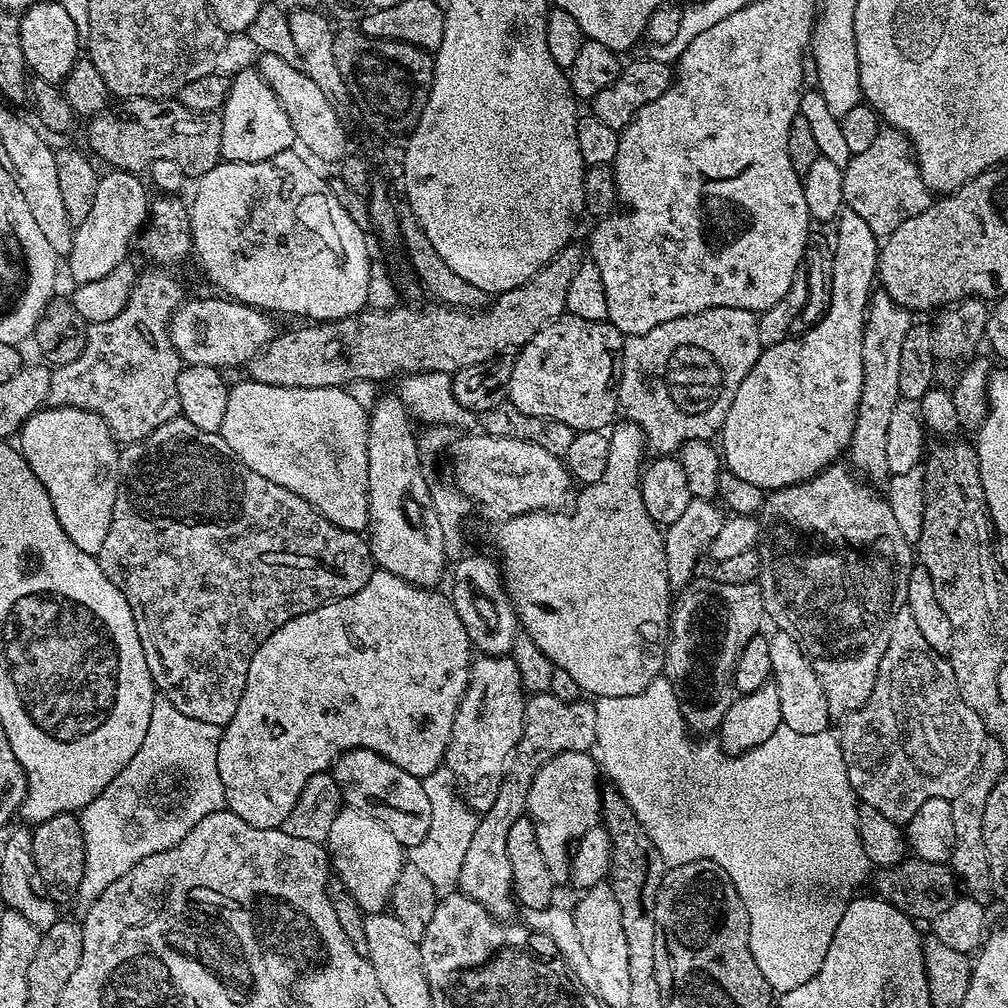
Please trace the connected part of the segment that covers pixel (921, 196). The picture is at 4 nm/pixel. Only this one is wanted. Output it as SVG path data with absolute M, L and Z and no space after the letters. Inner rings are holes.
M884 126L881 127L878 138L874 138L872 145L867 150L862 150L862 154L852 154L852 160L844 167L842 194L847 211L863 218L878 238L888 237L894 230L898 230L898 226L902 226L902 222L906 222L906 218L922 214L922 210L926 210L928 205L933 203L933 193L926 186L920 167L916 165L913 156L912 143L897 128Z

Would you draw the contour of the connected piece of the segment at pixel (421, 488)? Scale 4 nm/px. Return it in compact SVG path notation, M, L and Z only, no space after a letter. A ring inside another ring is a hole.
M381 395L370 410L368 417L368 527L366 539L368 549L372 551L372 559L376 568L386 570L390 574L398 574L410 584L419 588L435 589L444 572L444 535L438 516L434 514L430 483L424 478L424 470L420 466L420 448L416 445L416 432L412 429L414 420L407 412L399 395Z

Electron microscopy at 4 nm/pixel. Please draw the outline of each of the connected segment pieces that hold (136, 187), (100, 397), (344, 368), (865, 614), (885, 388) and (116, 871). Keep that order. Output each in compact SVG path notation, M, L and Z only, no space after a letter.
M108 170L108 173L105 171L101 175L98 194L94 194L94 206L90 206L90 214L86 214L81 224L75 225L72 233L72 249L67 254L66 263L73 285L106 278L110 270L129 259L128 247L131 244L133 247L138 233L145 227L150 215L149 189L145 181L140 179L137 173L119 170Z
M146 272L142 276L137 275L132 285L132 293L128 299L128 304L122 310L122 314L118 314L118 318L110 318L110 322L102 322L101 324L91 325L87 329L85 338L85 348L82 354L74 362L67 362L65 365L58 365L52 368L52 377L50 378L50 394L48 395L48 404L53 408L81 408L82 410L90 410L94 414L98 414L106 422L106 426L112 432L112 437L121 445L133 444L135 440L145 440L154 430L158 430L158 426L162 426L166 422L177 419L180 416L180 403L178 402L178 374L182 367L180 355L174 350L174 346L168 341L168 327L172 321L172 314L184 303L186 293L182 285L176 281L176 276L172 272Z
M573 242L567 244L549 264L539 268L532 279L527 280L522 286L518 286L514 290L506 290L499 293L489 303L486 308L478 308L469 310L467 308L449 308L441 306L435 302L429 303L429 308L403 308L397 306L390 309L372 309L361 310L347 316L341 320L325 320L323 322L312 322L308 328L292 328L289 332L284 330L277 331L276 336L272 339L257 356L252 359L246 366L246 372L251 379L262 382L266 386L290 386L291 388L344 388L347 385L353 384L356 380L370 380L373 382L381 382L380 380L388 380L391 376L399 377L401 374L419 374L426 371L442 371L449 374L462 371L464 367L478 366L479 363L486 363L488 360L494 360L502 357L504 353L515 353L517 350L524 347L530 342L530 338L534 338L534 334L538 334L538 330L542 330L552 320L557 320L558 317L565 315L566 312L566 289L570 286L571 279L574 278L574 270L578 270L578 266L585 263L586 252L578 246L579 243Z
M840 462L829 464L814 478L769 491L762 513L766 531L758 548L758 583L764 615L776 623L779 631L790 634L790 638L798 642L804 657L814 666L822 690L826 690L826 702L832 714L857 712L866 706L878 678L882 654L886 654L890 634L894 634L896 615L908 603L910 574L914 567L914 545L902 534L887 499L858 478L851 467L842 465Z
M883 290L871 293L862 338L862 398L856 411L850 457L852 456L851 463L858 469L859 475L872 482L884 482L890 476L886 456L890 417L894 415L894 406L898 406L902 399L898 390L898 358L902 354L902 342L913 323L913 313L894 302L894 298Z
M157 695L154 710L150 714L150 727L146 729L146 738L142 738L142 746L138 746L138 754L134 754L134 758L130 758L130 762L126 762L122 774L118 774L118 778L114 778L114 782L110 782L110 786L106 786L106 790L102 790L102 794L98 794L98 798L94 798L78 813L82 826L82 838L86 842L84 877L74 897L75 903L81 904L81 909L86 910L94 903L102 894L102 890L106 890L106 886L118 882L118 878L122 878L122 874L126 874L126 870L130 870L130 866L142 862L142 858L150 858L150 854L170 850L170 846L182 842L182 838L186 838L186 834L190 834L190 830L194 830L194 826L198 826L198 822L202 822L202 818L206 818L206 814L214 814L225 807L224 787L222 786L222 778L218 774L218 746L220 745L221 731L221 725L198 722L198 718L188 718L186 714L182 714L182 710L178 710L174 706L174 702L170 702L164 696Z

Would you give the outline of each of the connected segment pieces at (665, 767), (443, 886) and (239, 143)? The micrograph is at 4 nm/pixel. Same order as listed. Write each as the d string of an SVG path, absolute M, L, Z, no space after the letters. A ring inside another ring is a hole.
M661 674L652 680L646 690L638 694L630 694L622 698L599 697L596 705L596 742L594 755L597 765L605 777L612 779L611 787L626 798L630 810L638 818L654 846L658 846L658 854L662 854L668 868L677 868L686 862L695 860L709 860L722 870L734 882L742 902L746 906L746 914L750 918L750 954L754 954L754 962L758 962L758 970L762 970L762 978L770 982L773 993L789 992L794 986L802 986L818 974L818 966L822 966L822 958L826 958L826 950L830 950L830 938L834 938L834 930L838 930L838 921L842 914L846 914L846 906L857 895L860 883L868 876L870 863L866 853L862 850L860 837L860 804L856 799L856 792L850 786L848 767L840 749L840 741L831 731L823 732L816 737L818 748L772 748L775 743L785 736L793 741L801 741L802 735L794 733L790 727L781 725L766 742L754 746L749 752L729 754L712 738L693 738L687 724L682 718L682 710L678 706L678 698L674 694L674 686L670 686L667 676Z
M447 766L434 769L429 776L423 777L423 782L426 798L430 801L430 830L426 830L426 838L422 838L418 846L407 849L406 860L418 866L418 871L434 882L438 890L448 890L460 879L462 861L470 847L470 838L474 838L478 816L461 798L460 789Z
M255 67L244 68L236 77L231 77L228 96L219 118L222 122L220 155L225 161L234 164L262 162L289 151L297 143L294 126L290 126L290 118L286 118L286 110L282 110L278 94L274 94L274 90L266 86Z

